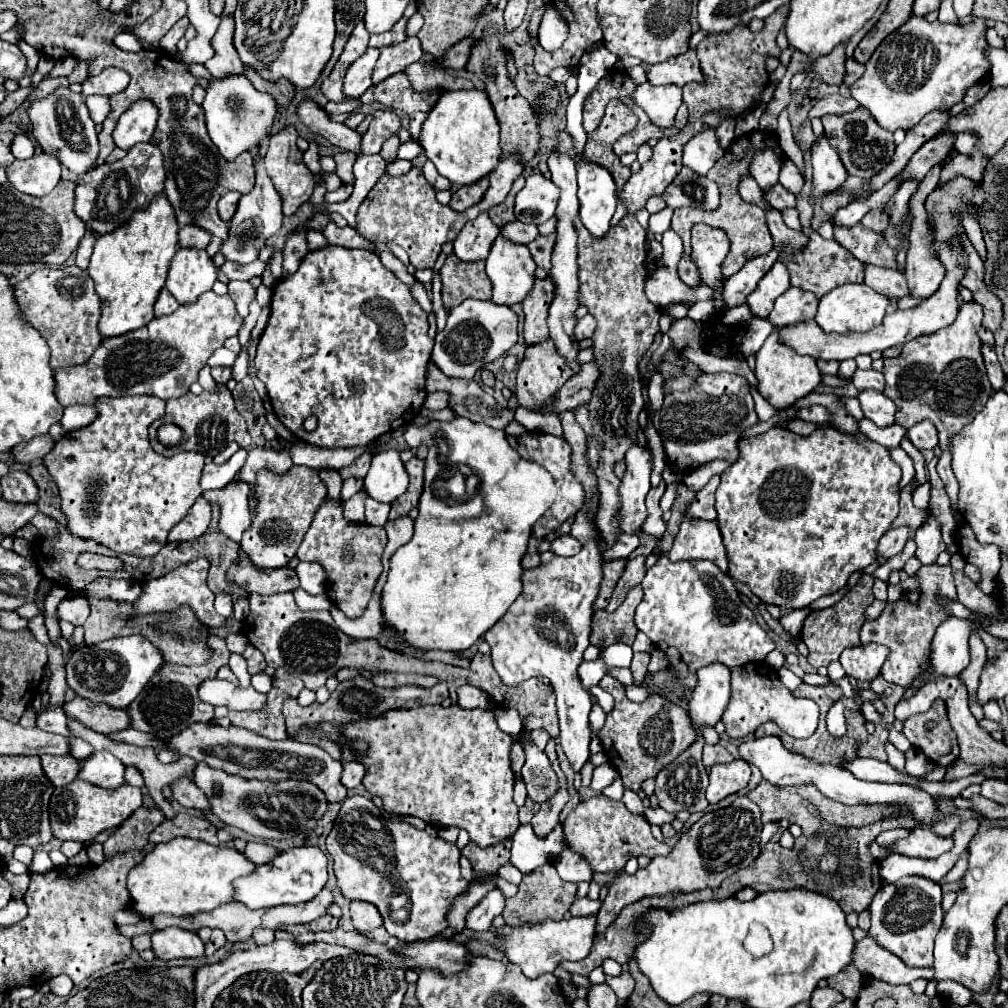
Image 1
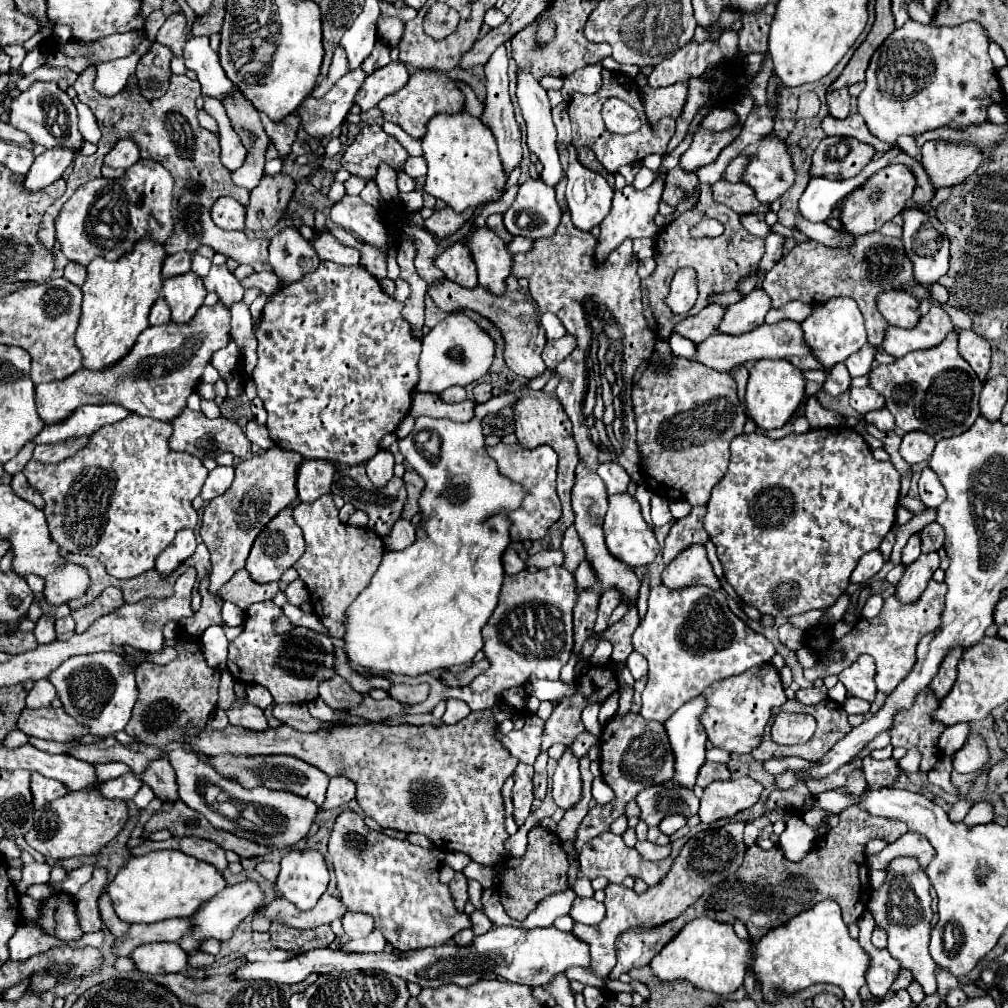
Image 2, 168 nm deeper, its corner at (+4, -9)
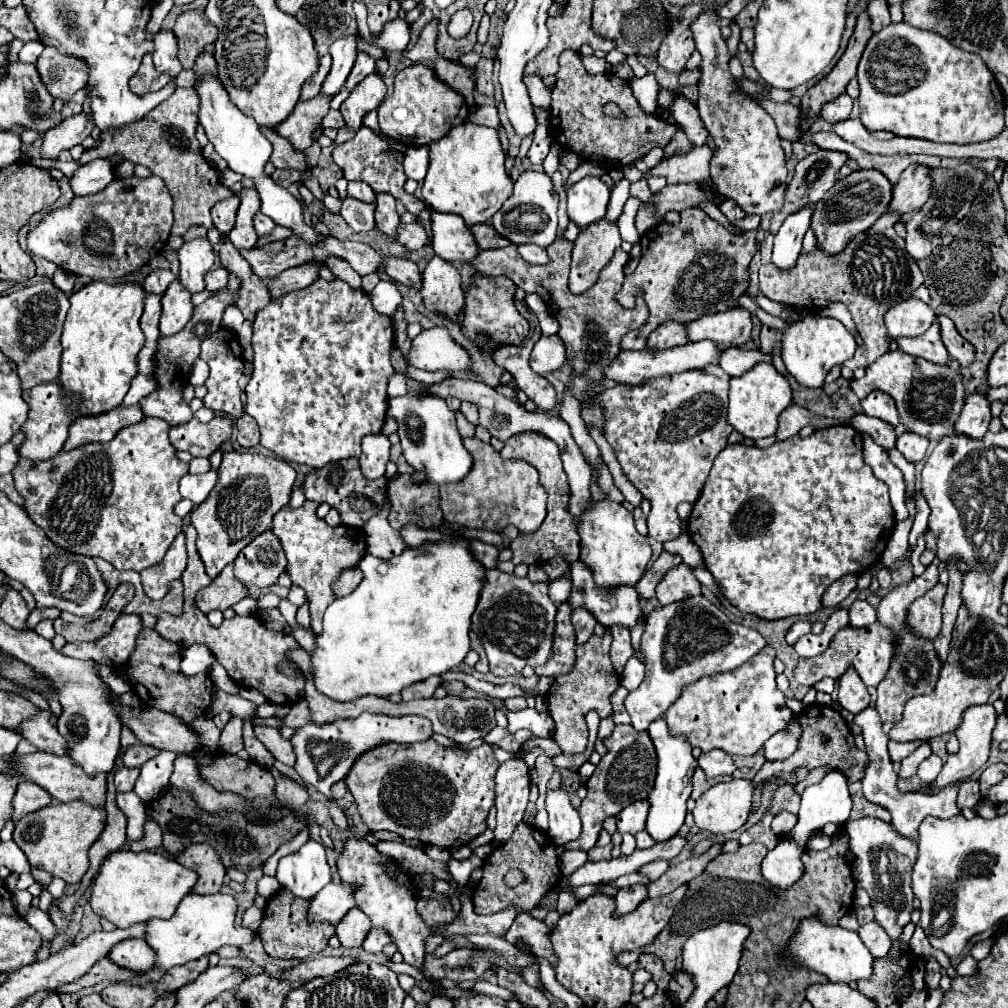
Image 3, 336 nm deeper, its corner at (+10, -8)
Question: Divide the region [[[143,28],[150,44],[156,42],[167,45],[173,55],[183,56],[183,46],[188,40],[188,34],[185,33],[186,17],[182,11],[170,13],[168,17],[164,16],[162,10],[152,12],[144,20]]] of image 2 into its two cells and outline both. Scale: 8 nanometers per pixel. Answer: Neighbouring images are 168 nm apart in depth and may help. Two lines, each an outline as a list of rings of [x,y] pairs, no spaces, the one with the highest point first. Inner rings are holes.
[[[157,10],[152,12],[145,20],[143,28],[146,32],[146,37],[149,40],[150,44],[153,45],[156,43],[156,35],[157,32],[162,27],[164,21],[166,21],[166,17],[162,10]]]
[[[182,11],[170,13],[157,32],[156,42],[167,45],[173,55],[183,56],[182,49],[185,41],[188,40],[188,34],[185,33],[186,23],[185,14]]]

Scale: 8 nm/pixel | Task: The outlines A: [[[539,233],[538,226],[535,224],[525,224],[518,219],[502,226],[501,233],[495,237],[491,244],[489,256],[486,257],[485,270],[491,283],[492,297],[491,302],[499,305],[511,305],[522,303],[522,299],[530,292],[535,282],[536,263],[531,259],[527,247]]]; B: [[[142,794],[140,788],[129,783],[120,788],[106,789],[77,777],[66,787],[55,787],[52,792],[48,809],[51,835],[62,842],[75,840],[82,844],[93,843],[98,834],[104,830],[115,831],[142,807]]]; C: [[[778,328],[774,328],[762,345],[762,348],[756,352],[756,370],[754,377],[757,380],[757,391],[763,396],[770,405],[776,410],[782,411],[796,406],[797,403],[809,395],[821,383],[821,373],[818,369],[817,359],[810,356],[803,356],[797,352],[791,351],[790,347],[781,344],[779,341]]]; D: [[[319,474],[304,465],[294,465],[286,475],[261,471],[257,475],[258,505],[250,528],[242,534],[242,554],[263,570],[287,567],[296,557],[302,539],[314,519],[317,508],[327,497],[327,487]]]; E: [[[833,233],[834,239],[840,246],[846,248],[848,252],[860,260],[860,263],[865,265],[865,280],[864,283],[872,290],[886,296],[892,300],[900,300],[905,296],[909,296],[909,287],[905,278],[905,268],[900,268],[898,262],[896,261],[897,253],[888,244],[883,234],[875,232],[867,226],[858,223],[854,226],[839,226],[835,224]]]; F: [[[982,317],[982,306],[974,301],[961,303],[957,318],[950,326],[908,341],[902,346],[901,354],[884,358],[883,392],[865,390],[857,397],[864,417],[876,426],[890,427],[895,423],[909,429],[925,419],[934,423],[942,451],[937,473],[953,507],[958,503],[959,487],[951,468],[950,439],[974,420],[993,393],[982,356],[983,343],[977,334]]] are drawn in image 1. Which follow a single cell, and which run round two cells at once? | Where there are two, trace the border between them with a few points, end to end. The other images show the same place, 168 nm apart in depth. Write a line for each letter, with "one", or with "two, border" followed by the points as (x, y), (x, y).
A: two, border (500, 233), (516, 243), (526, 245)
B: one
C: one
D: one
E: two, border (864, 264), (872, 263), (874, 265), (890, 267), (904, 273)
F: two, border (883, 392), (896, 406), (895, 422)

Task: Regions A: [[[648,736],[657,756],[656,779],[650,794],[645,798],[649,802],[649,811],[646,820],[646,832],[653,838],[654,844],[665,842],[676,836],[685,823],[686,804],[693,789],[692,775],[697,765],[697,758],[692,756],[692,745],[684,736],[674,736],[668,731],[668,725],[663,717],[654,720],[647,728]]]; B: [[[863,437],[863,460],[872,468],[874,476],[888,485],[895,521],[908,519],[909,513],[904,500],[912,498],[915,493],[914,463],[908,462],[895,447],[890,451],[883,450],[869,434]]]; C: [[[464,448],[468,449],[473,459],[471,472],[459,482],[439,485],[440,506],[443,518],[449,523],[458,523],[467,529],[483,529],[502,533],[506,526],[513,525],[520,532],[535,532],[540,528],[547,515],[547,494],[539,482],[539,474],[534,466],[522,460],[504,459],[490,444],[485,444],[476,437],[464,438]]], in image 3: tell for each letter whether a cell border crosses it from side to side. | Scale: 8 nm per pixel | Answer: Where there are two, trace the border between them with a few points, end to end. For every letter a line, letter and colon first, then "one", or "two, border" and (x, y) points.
A: one
B: two, border (888, 451), (889, 460), (903, 476), (905, 497)
C: one

